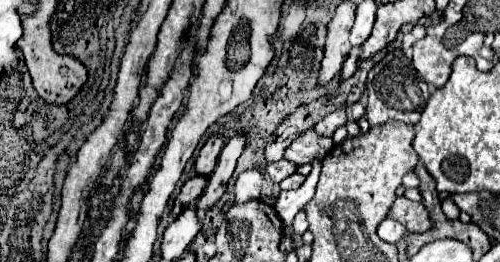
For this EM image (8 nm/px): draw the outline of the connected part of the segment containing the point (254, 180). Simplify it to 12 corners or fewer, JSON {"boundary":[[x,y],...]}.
{"boundary":[[257,168],[241,172],[235,202],[257,200],[263,176]]}

